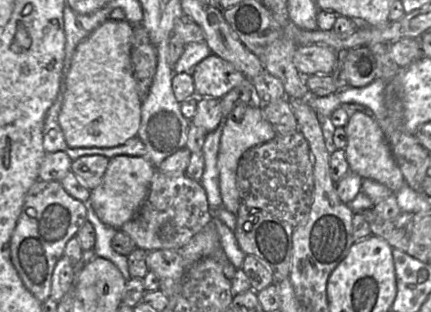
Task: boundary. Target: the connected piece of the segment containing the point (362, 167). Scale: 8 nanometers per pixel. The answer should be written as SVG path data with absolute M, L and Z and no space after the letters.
M355 111L350 115L345 128L348 138L345 154L350 171L360 175L363 179L379 182L385 185L391 193L396 194L404 185L405 180L378 121L361 111Z

